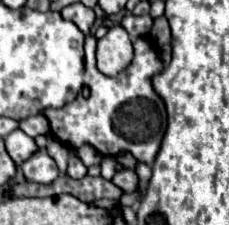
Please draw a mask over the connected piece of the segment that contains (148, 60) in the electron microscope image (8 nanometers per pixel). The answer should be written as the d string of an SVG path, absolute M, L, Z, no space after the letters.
M93 35L86 36L84 84L90 88L90 98L78 96L64 108L44 110L44 116L50 120L52 134L68 148L80 148L82 144L90 144L102 156L118 156L120 152L130 152L138 162L152 164L166 132L166 108L162 98L154 92L150 78L162 72L164 64L152 44L144 38L138 38L132 64L118 76L110 78L98 72L96 45L97 39Z

